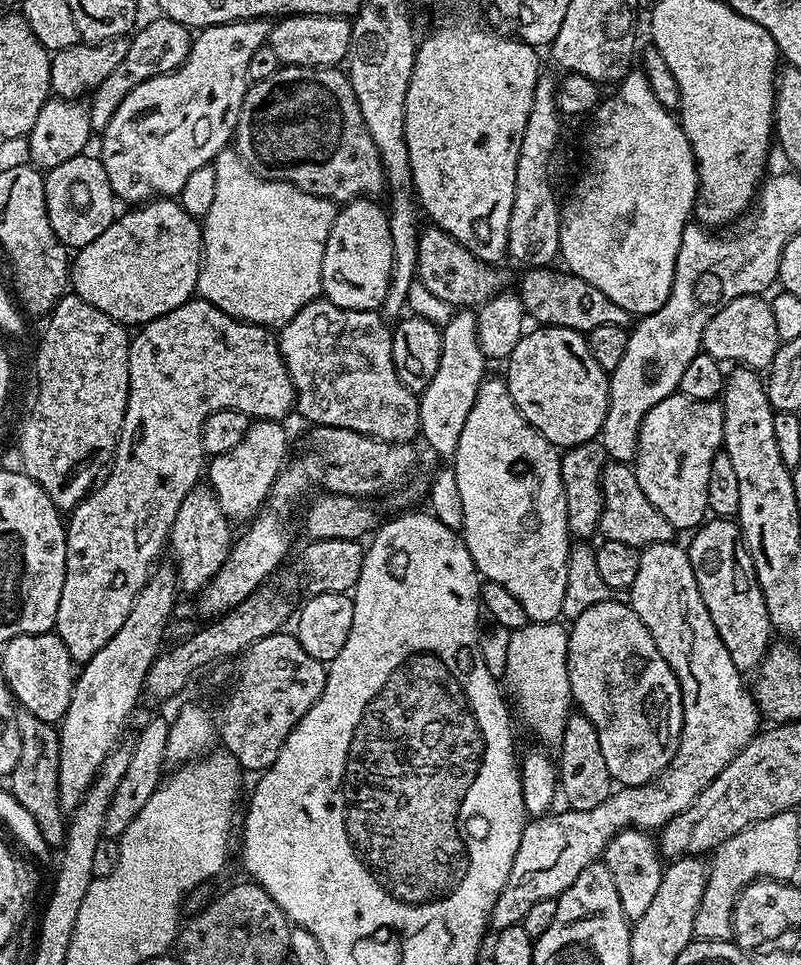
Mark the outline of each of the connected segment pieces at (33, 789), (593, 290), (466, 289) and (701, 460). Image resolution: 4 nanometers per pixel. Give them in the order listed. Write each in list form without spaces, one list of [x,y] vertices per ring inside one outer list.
[[[23,710],[17,711],[18,738],[20,753],[14,770],[10,773],[10,790],[22,807],[33,817],[42,830],[42,838],[46,838],[49,848],[56,850],[64,843],[68,835],[65,809],[60,806],[58,794],[58,766],[60,765],[60,733],[57,725],[42,722],[42,718],[34,718],[34,714]]]
[[[532,266],[527,269],[524,281],[518,287],[518,295],[524,303],[524,311],[529,317],[536,319],[535,323],[540,326],[553,328],[569,328],[575,332],[587,334],[598,326],[614,326],[615,324],[627,325],[630,314],[622,310],[598,286],[590,286],[582,278],[569,274],[567,271],[551,272],[548,266]]]
[[[435,226],[425,227],[419,233],[417,277],[436,297],[442,298],[442,302],[453,306],[459,304],[473,304],[479,306],[487,302],[505,287],[504,280],[500,277],[499,267],[487,264],[479,260],[466,246],[462,246],[450,234]]]
[[[667,396],[642,418],[634,471],[642,494],[654,502],[673,529],[695,530],[708,512],[710,462],[724,443],[724,406],[720,400]]]

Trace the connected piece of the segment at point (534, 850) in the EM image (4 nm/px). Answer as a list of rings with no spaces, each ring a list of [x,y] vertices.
[[[676,542],[649,544],[641,551],[638,575],[634,577],[630,595],[632,609],[638,618],[642,618],[662,658],[666,658],[670,670],[678,678],[684,725],[676,757],[670,761],[666,770],[662,770],[650,782],[637,788],[617,787],[606,798],[606,802],[602,802],[602,806],[594,806],[594,810],[563,810],[557,816],[545,814],[529,819],[522,830],[522,842],[518,842],[518,854],[514,854],[506,886],[502,894],[498,894],[498,902],[494,902],[490,921],[493,929],[499,930],[521,923],[526,910],[530,910],[534,902],[556,900],[572,885],[574,878],[582,874],[586,866],[597,863],[603,857],[608,843],[623,828],[659,830],[666,822],[670,822],[670,818],[682,814],[682,810],[692,805],[694,798],[698,798],[698,794],[706,790],[706,786],[710,786],[710,782],[714,782],[714,778],[722,774],[725,766],[755,738],[757,729],[761,727],[762,717],[753,693],[744,689],[744,684],[740,681],[743,680],[742,673],[734,666],[734,662],[730,662],[730,650],[726,650],[714,622],[710,622],[710,610],[706,610],[706,602],[702,602],[702,594],[698,590],[687,551],[681,545],[679,548]]]

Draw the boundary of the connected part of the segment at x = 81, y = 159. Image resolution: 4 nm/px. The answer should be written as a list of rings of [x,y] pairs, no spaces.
[[[81,154],[70,158],[70,162],[62,162],[62,166],[49,168],[44,177],[50,226],[54,226],[54,234],[72,250],[94,242],[118,215],[118,201],[112,193],[110,178],[106,178],[104,163],[95,155],[88,155]]]

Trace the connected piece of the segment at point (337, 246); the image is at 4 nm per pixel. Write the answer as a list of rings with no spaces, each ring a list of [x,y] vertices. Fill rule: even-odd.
[[[372,198],[349,200],[337,211],[334,226],[330,230],[330,238],[326,238],[326,254],[322,254],[322,282],[320,290],[323,299],[334,302],[334,306],[342,306],[346,310],[379,309],[386,298],[387,287],[391,282],[392,244],[388,225],[388,212],[376,205]]]

